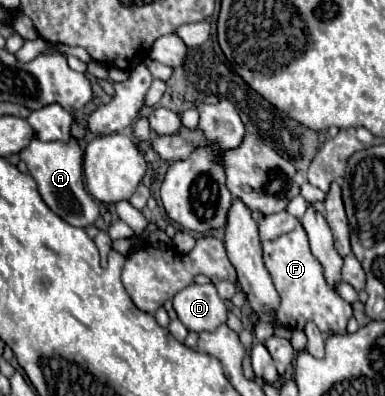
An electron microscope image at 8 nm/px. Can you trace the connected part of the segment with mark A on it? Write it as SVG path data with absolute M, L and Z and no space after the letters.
M34 137L30 141L30 145L26 149L22 149L18 155L28 165L30 175L38 183L38 191L40 191L42 201L58 217L62 217L66 223L70 223L74 227L88 227L98 219L98 215L100 215L98 203L84 189L84 181L82 181L82 149L80 149L76 139L42 143L38 137Z

